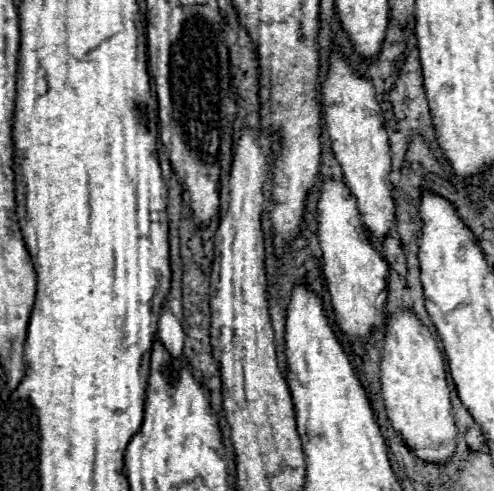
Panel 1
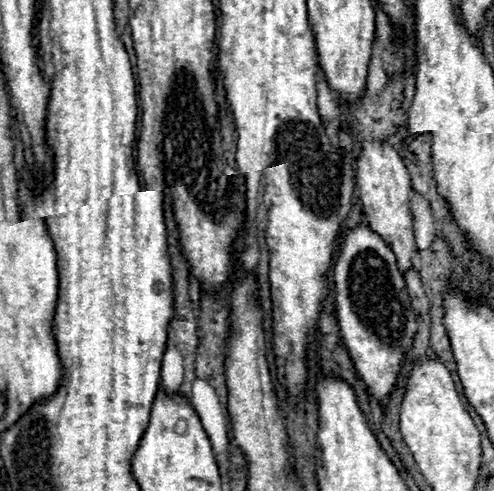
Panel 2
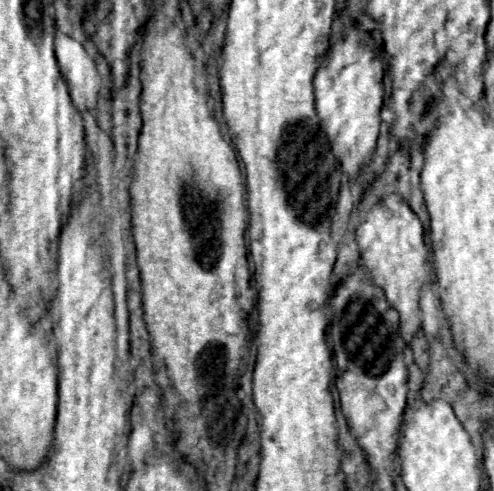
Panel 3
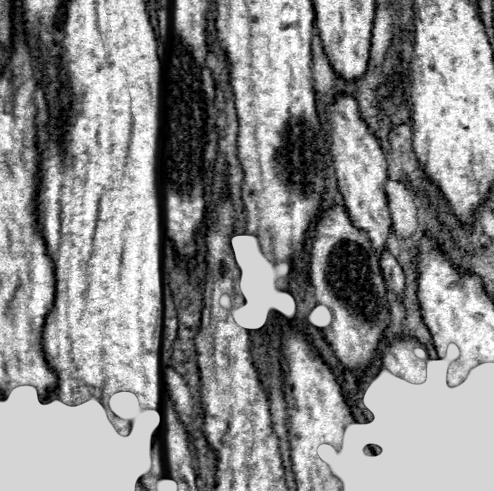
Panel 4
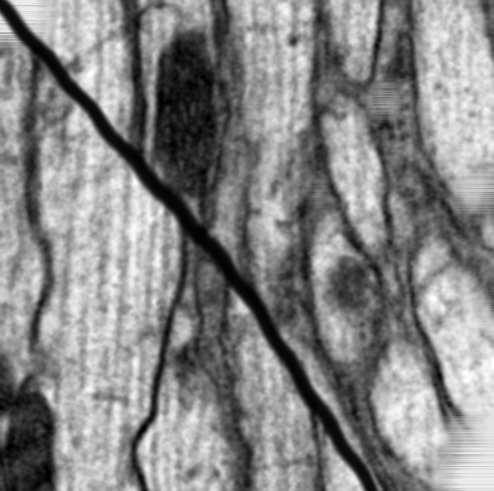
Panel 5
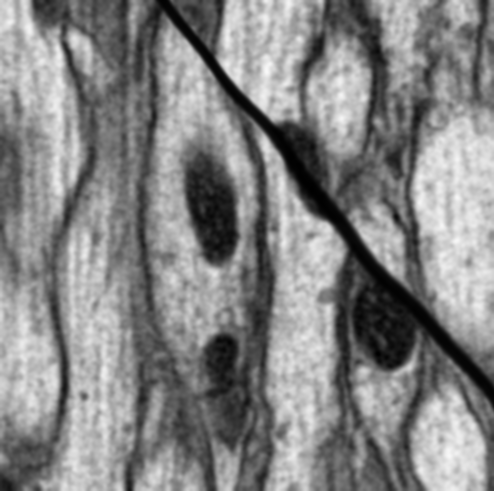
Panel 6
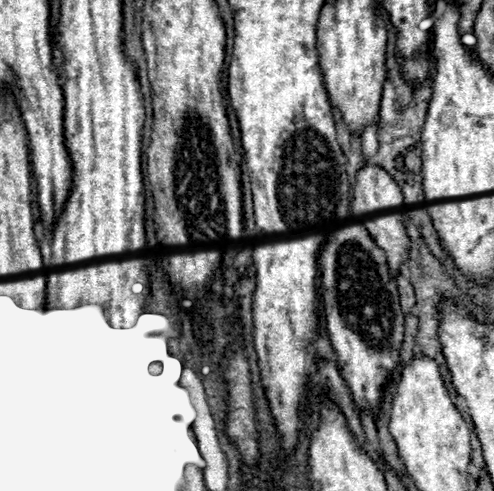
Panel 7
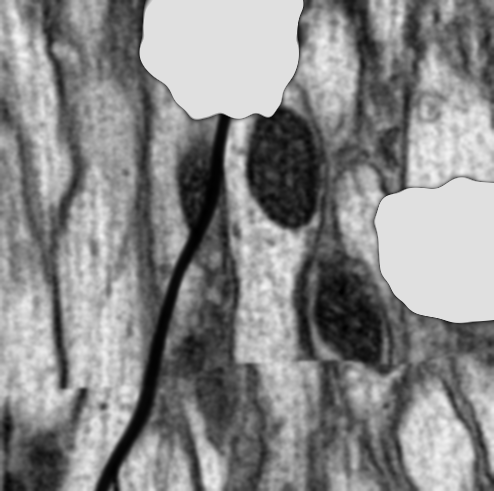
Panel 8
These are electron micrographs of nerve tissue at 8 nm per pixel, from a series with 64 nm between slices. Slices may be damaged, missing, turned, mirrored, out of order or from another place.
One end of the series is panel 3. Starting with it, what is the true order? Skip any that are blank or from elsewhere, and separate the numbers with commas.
3, 6, 8, 7, 2, 4, 5, 1

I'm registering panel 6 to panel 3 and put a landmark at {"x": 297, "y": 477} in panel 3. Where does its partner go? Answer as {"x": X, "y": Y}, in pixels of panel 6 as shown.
{"x": 303, "y": 473}

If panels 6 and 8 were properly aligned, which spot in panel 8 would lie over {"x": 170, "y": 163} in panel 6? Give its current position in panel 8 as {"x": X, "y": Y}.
{"x": 165, "y": 177}

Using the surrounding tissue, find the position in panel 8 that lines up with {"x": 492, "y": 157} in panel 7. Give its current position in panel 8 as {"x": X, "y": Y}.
{"x": 474, "y": 143}

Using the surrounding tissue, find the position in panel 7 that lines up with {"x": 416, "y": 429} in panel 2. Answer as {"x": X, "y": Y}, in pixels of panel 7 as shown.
{"x": 403, "y": 420}

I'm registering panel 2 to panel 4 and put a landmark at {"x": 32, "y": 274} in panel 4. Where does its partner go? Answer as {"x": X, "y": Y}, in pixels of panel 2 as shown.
{"x": 33, "y": 265}

